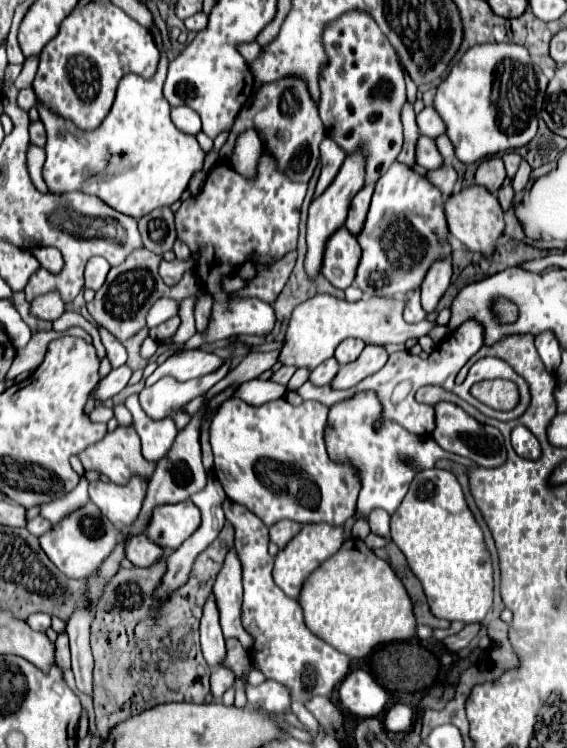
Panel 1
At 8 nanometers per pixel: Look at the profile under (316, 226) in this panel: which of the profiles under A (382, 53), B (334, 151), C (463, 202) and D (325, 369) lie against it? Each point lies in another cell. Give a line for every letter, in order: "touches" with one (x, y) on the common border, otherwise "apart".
A: touches (364, 164)
B: touches (333, 178)
C: apart
D: apart

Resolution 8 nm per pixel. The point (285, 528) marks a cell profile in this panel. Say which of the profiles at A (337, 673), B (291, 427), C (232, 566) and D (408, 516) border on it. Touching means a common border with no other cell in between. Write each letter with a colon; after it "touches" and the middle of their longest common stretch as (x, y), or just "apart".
A: touches (268, 534)
B: touches (287, 519)
C: apart
D: apart

